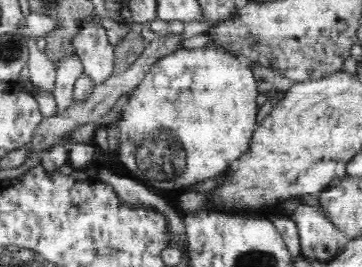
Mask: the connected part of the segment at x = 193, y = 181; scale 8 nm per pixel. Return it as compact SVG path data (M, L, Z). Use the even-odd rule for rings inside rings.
M214 43L194 50L180 48L156 60L129 96L128 105L118 122L120 139L117 159L125 166L127 175L156 192L172 193L202 183L206 178L214 178L232 166L242 152L248 152L250 140L258 127L256 98L258 82L252 69L234 52Z

